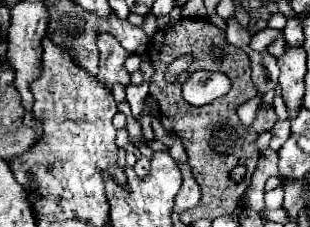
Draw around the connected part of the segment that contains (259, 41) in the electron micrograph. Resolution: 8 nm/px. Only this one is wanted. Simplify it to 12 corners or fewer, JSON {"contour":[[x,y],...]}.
{"contour":[[260,30],[252,36],[250,48],[256,52],[266,50],[278,30]]}

